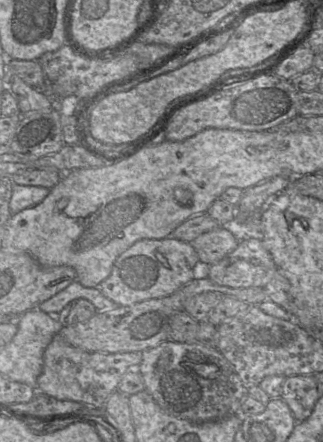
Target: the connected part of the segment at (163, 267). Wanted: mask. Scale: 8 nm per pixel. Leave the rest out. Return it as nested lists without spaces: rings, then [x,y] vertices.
[[[172,236],[138,240],[116,258],[110,275],[98,287],[105,297],[119,306],[163,298],[194,279],[194,267],[198,261],[198,254],[191,243]]]

